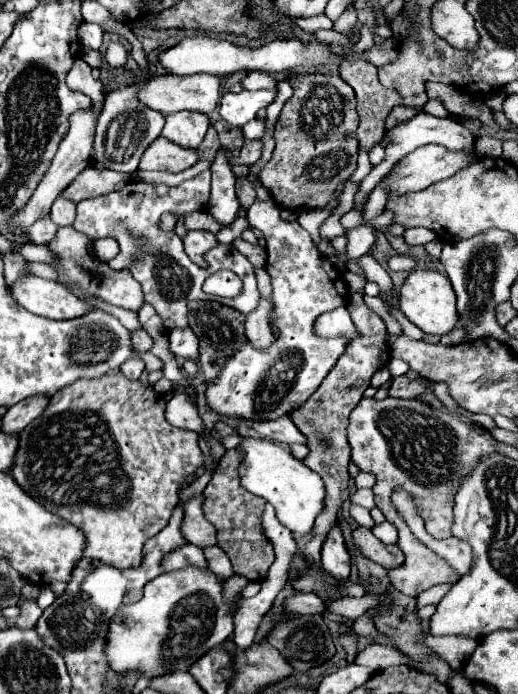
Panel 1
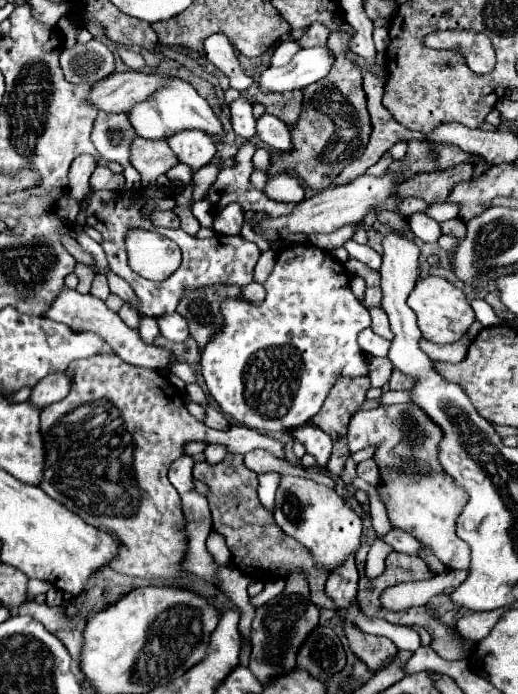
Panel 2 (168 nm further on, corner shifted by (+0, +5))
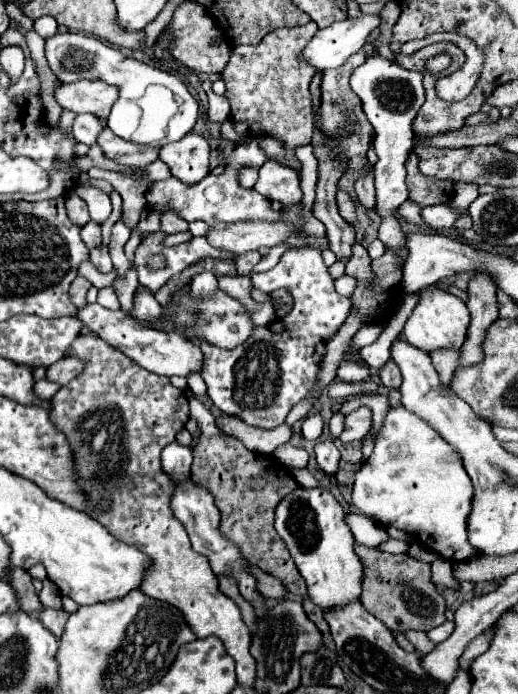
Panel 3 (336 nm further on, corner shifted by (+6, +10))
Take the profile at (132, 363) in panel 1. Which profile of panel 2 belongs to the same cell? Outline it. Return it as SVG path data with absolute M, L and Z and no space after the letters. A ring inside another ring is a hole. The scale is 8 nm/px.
M144 315L140 317L140 327L138 327L138 331L140 331L140 337L142 337L144 341L148 341L148 343L154 343L154 337L160 333L156 319L154 319L154 317L144 317Z

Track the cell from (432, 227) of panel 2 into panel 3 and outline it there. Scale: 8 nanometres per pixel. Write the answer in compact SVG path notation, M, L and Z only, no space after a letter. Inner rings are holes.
M438 204L438 206L424 206L420 210L420 216L422 216L422 222L426 226L426 230L432 230L432 232L438 232L442 228L452 228L454 226L454 220L458 218L456 212L452 212L448 206L444 204Z

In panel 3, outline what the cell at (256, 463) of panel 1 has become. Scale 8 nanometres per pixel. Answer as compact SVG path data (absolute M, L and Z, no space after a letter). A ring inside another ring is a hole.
M296 488L276 506L276 532L286 542L300 574L308 584L314 604L324 608L344 606L360 598L362 564L354 552L354 534L346 524L342 504L324 488Z

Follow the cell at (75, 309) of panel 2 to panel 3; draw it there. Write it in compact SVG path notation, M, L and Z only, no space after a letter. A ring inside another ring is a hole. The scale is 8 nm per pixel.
M86 304L84 308L78 308L76 318L80 318L80 322L84 326L88 326L88 330L92 334L102 338L104 342L108 342L116 350L124 352L138 366L142 366L146 370L152 370L154 374L188 376L192 370L200 370L200 366L202 366L202 352L196 344L192 344L184 336L178 336L178 334L172 334L172 332L166 334L166 332L160 332L160 330L154 330L154 328L146 328L140 322L136 322L132 316L122 314L122 310L112 312L104 306L100 306L100 304Z

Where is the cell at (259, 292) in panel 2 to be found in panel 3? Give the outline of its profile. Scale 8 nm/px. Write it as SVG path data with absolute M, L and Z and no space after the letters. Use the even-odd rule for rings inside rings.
M248 252L248 254L240 254L240 258L236 258L236 270L238 276L248 276L252 272L252 268L260 262L260 252Z

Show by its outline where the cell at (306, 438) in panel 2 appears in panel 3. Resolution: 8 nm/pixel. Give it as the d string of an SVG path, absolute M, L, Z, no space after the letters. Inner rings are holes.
M332 440L316 442L314 454L316 454L316 460L318 460L318 468L320 468L320 470L330 472L330 474L336 472L338 462L340 462L340 452L336 450L336 446L334 446Z

